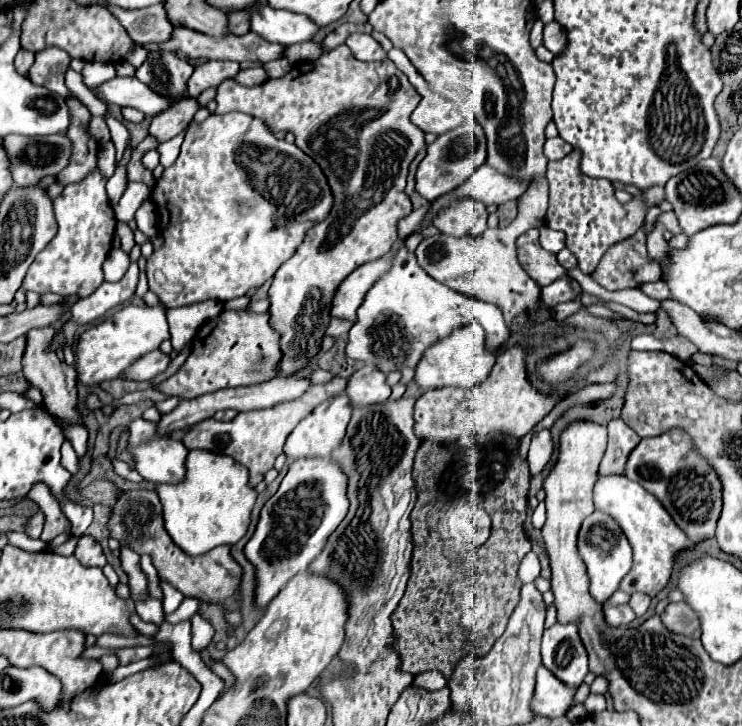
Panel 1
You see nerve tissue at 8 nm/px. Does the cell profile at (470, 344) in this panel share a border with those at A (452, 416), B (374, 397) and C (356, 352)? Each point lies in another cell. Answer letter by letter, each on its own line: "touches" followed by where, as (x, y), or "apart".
A: touches (463, 389)
B: apart
C: touches (452, 333)

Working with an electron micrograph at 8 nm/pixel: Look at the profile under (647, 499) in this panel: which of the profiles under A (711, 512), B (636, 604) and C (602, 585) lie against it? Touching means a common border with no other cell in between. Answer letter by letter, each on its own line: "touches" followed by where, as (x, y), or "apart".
A: touches (662, 506)
B: touches (642, 592)
C: touches (624, 536)

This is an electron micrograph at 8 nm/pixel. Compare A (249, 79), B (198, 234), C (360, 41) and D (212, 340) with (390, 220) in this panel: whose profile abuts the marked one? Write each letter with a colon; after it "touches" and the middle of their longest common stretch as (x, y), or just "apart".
A: touches (248, 86)
B: touches (317, 222)
C: touches (355, 56)
D: touches (278, 340)

